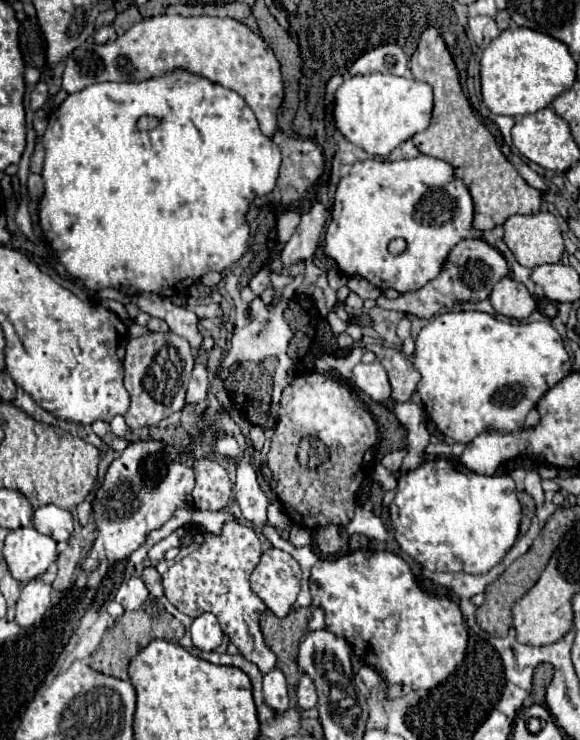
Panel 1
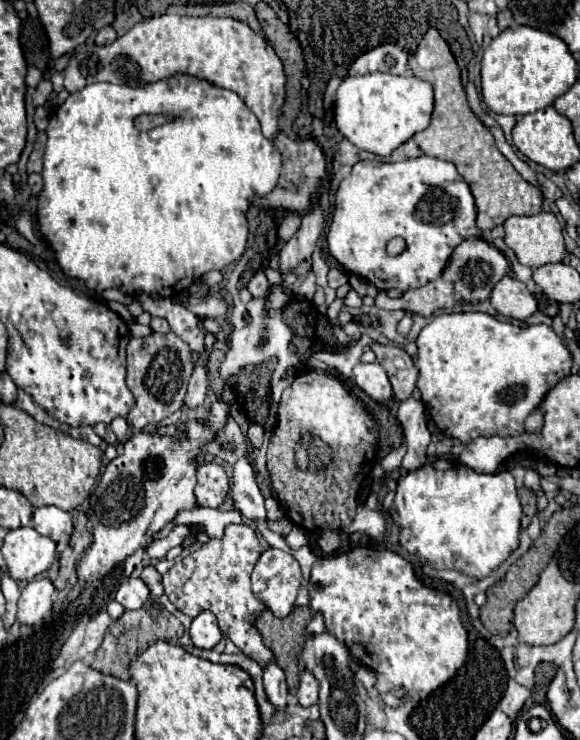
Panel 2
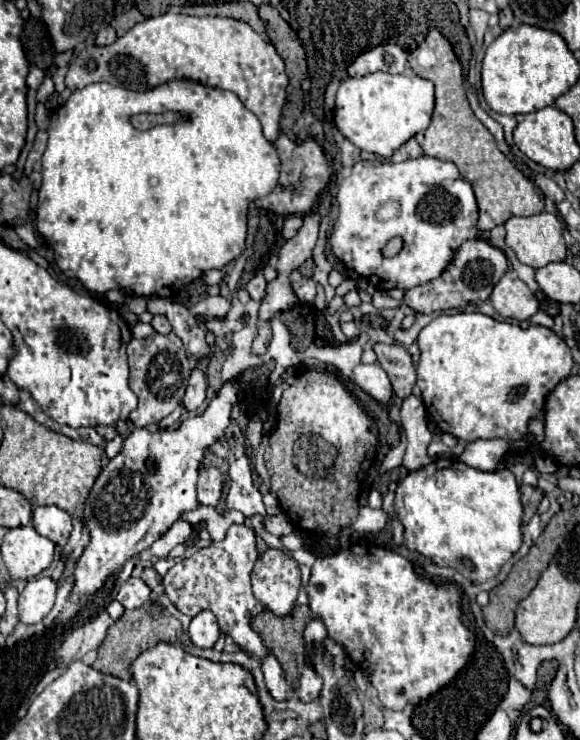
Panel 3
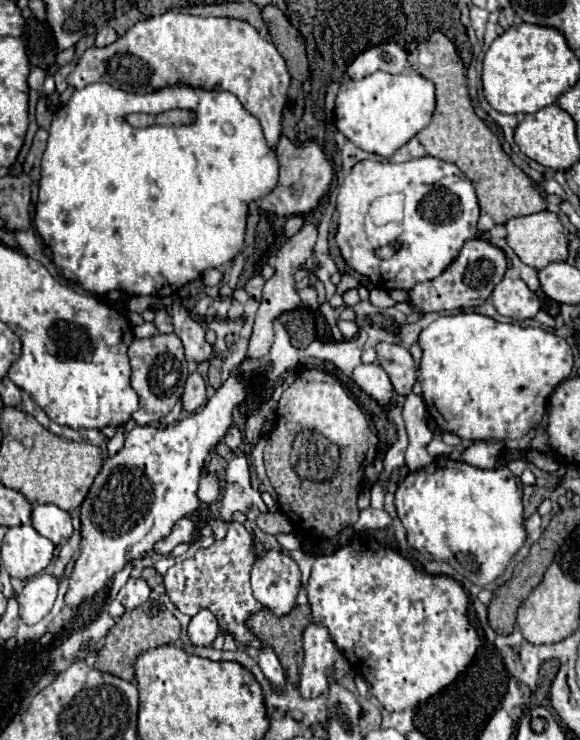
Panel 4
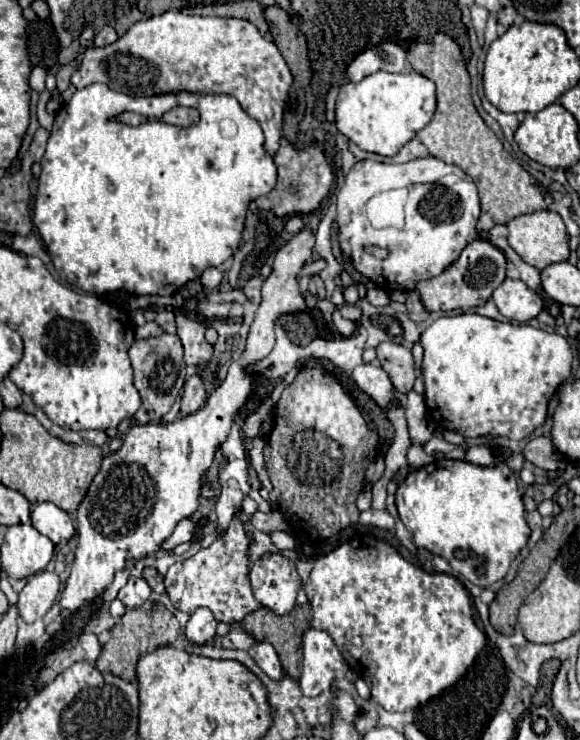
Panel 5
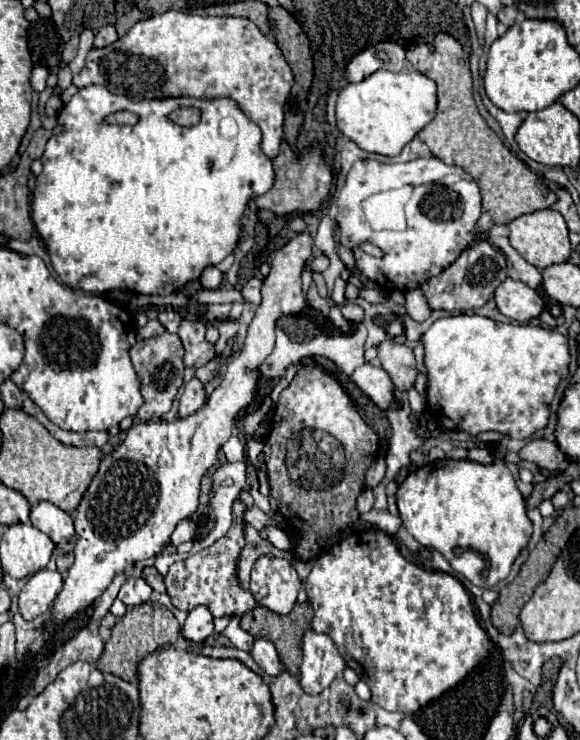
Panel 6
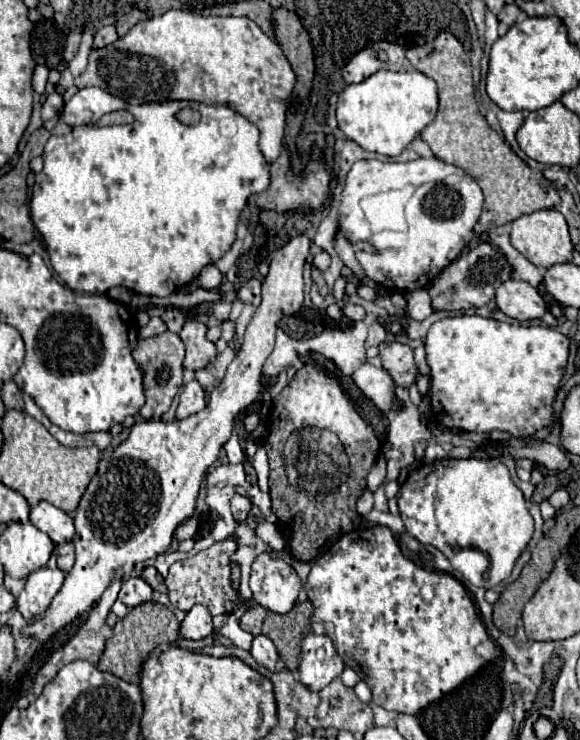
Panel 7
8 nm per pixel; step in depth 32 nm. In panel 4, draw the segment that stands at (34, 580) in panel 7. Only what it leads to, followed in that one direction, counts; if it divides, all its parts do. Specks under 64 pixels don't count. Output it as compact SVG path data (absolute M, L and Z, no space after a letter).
M40 574L32 576L24 590L18 594L18 604L20 604L20 618L26 624L36 624L40 622L50 610L56 600L58 592L58 578L52 574Z

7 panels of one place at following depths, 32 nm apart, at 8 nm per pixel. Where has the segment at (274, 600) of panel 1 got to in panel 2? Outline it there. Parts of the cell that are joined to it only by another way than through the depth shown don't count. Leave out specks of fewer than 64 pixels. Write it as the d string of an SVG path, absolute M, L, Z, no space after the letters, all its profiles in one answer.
M268 548L252 572L252 590L276 616L288 616L294 608L302 574L290 552Z

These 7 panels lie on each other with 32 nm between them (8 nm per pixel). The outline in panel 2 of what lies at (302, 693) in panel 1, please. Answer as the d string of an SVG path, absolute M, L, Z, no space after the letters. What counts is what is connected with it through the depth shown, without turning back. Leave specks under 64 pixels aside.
M304 670L304 672L302 672L302 678L300 678L300 688L298 688L298 692L296 692L298 702L300 702L302 706L312 706L312 704L316 704L316 702L318 702L318 688L320 688L320 684L316 684L316 678L312 676L312 672Z

